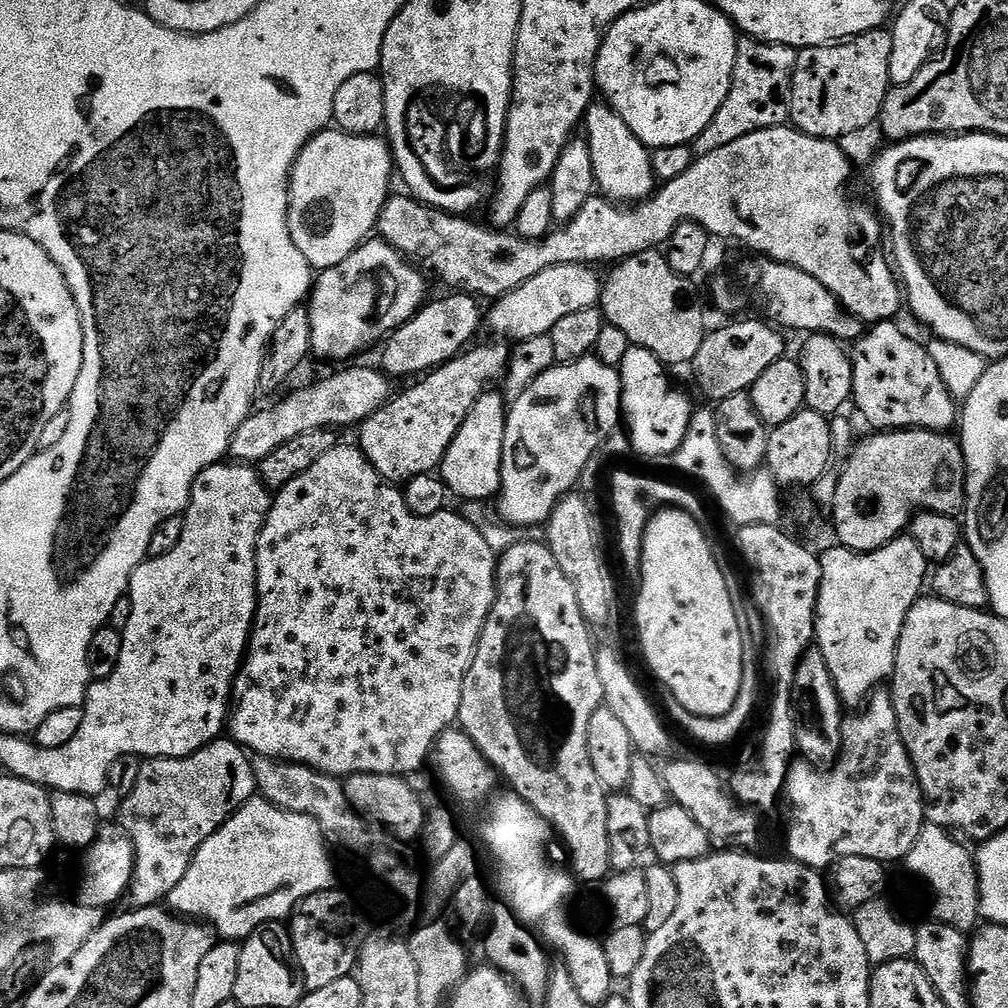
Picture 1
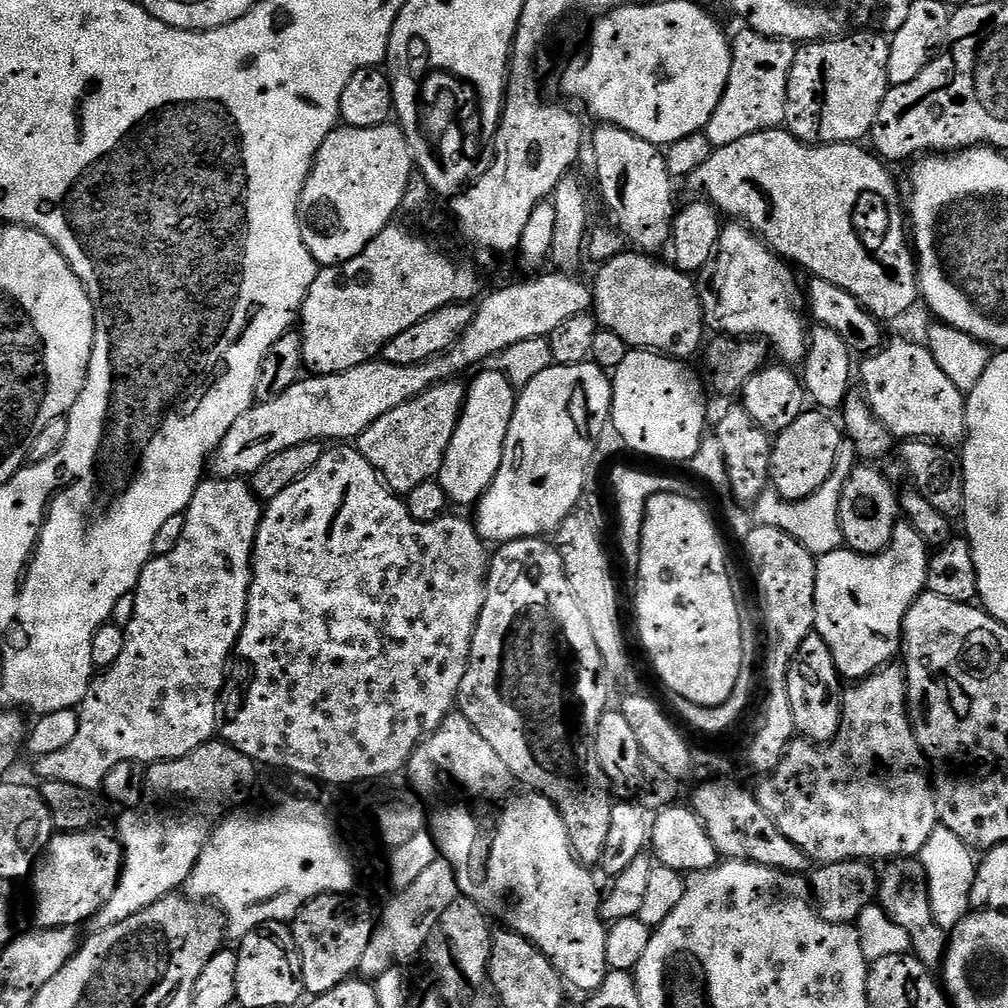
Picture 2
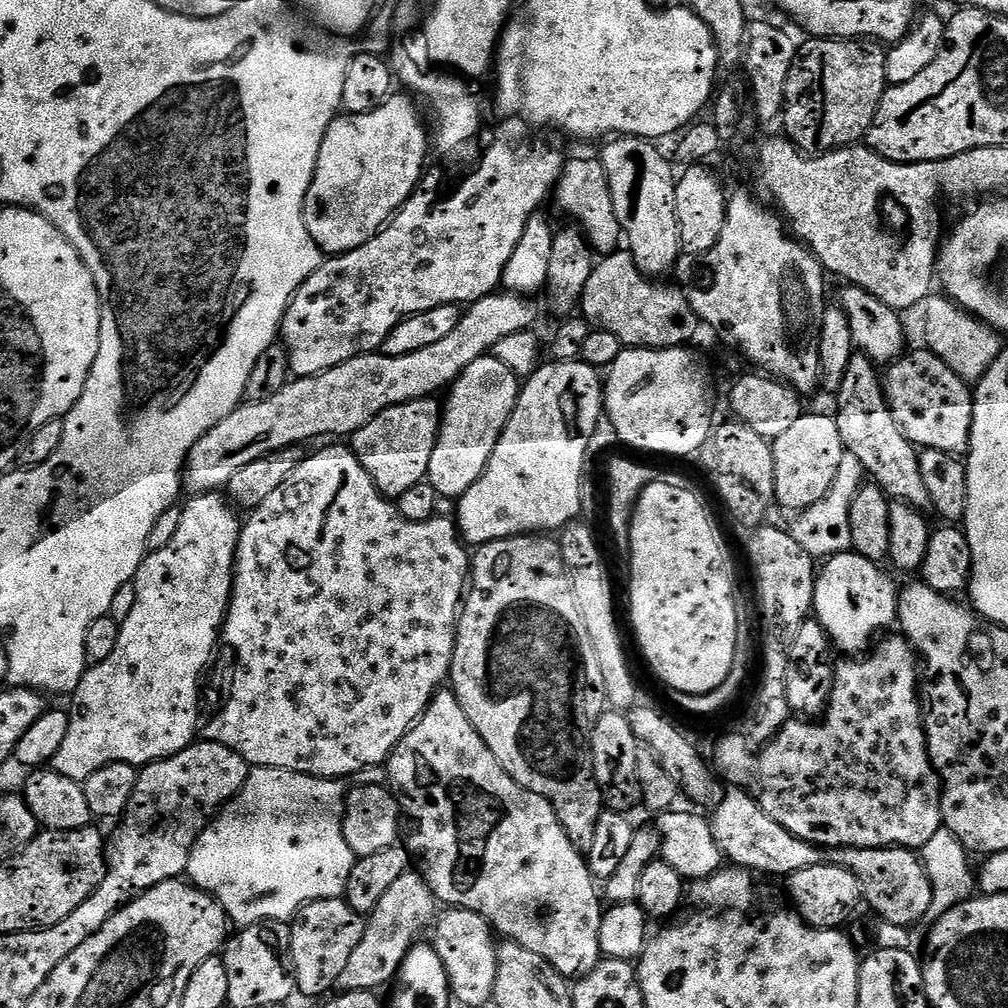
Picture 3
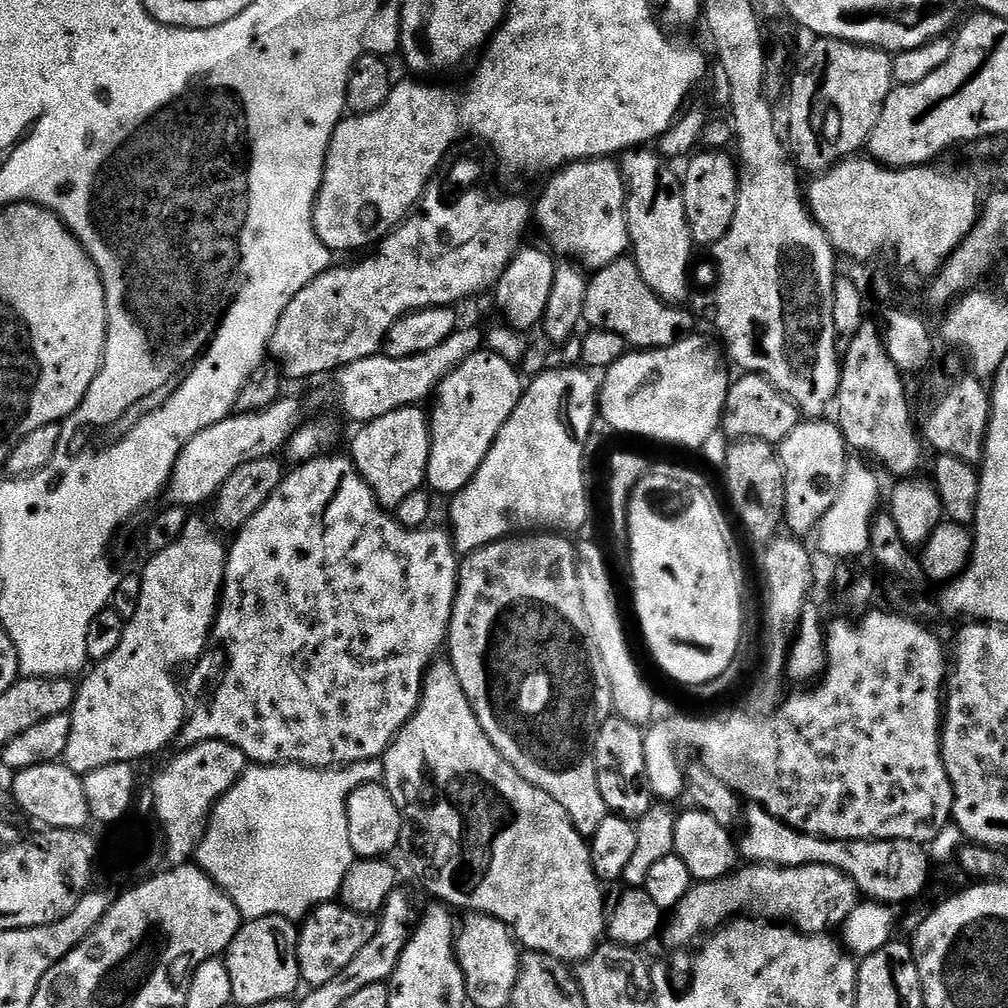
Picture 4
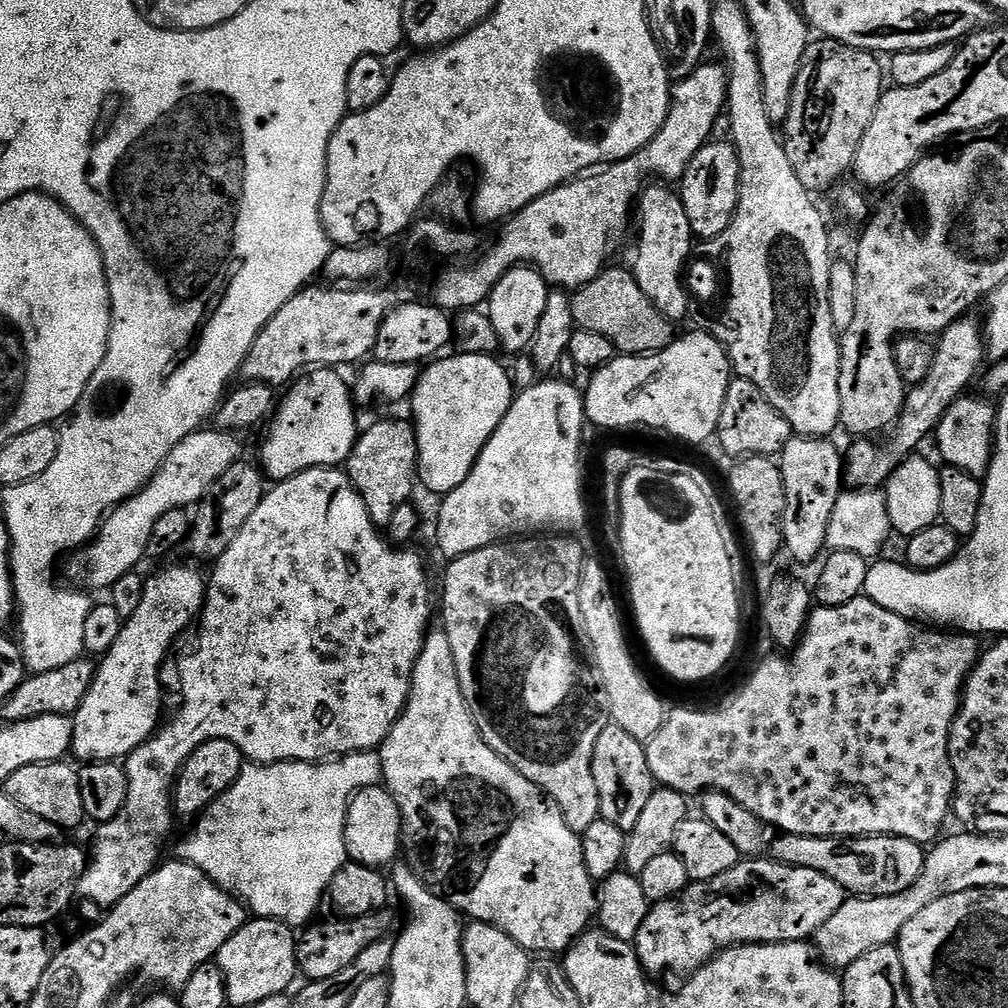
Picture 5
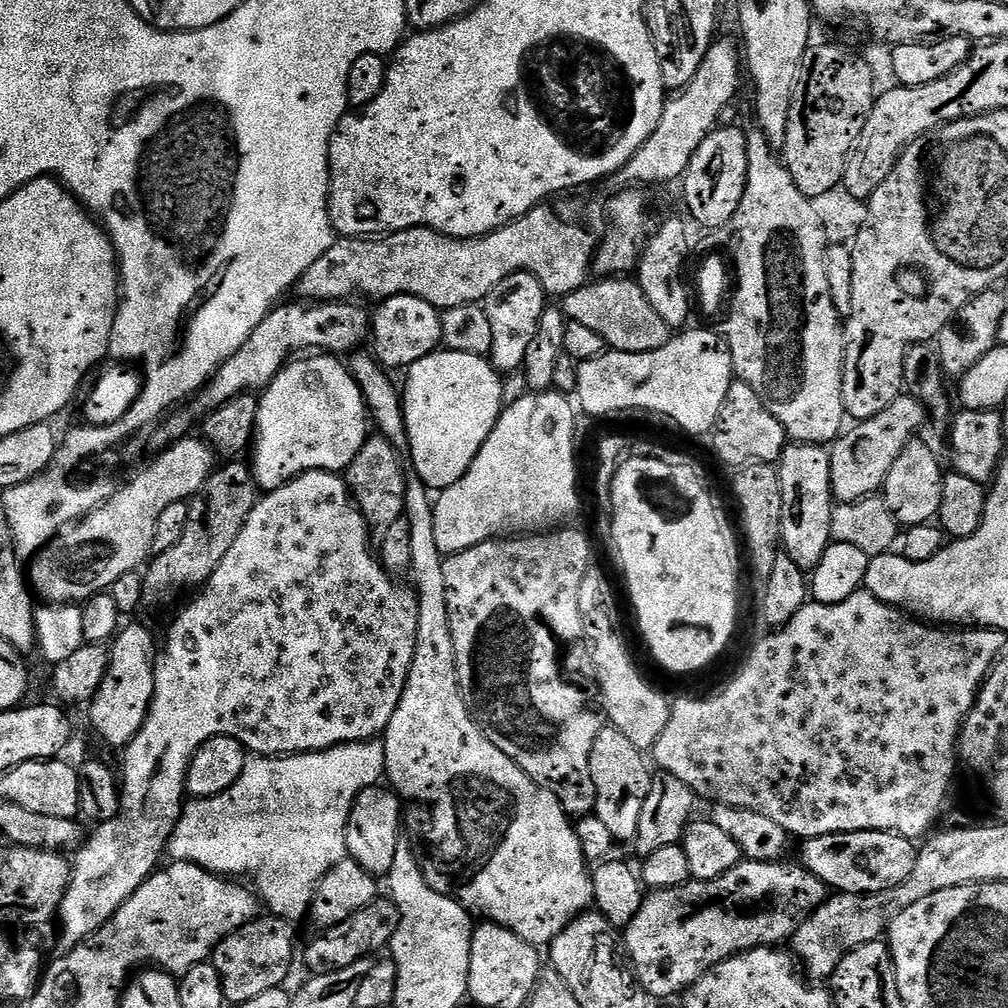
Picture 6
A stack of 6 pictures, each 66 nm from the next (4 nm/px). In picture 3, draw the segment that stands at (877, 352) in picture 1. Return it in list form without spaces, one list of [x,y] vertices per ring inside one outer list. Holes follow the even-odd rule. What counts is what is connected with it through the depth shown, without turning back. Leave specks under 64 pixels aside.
[[[921,350],[921,352],[909,351],[899,360],[887,365],[882,376],[884,396],[888,400],[888,408],[894,414],[900,431],[906,434],[911,444],[917,449],[942,450],[946,454],[957,458],[963,457],[969,451],[968,443],[972,437],[972,419],[974,418],[974,395],[969,381],[964,380],[942,358],[935,356],[933,352]]]

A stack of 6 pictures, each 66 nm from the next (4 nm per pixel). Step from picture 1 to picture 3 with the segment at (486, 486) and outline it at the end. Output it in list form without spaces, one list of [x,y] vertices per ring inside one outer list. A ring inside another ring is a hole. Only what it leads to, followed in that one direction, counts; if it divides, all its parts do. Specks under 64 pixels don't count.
[[[489,354],[478,358],[478,362],[470,362],[470,366],[466,366],[466,370],[462,370],[460,377],[447,389],[448,401],[445,399],[442,404],[440,433],[434,454],[430,454],[426,477],[427,483],[434,486],[440,497],[462,497],[474,482],[478,482],[512,416],[521,387],[521,381],[511,368],[503,365],[497,355]]]

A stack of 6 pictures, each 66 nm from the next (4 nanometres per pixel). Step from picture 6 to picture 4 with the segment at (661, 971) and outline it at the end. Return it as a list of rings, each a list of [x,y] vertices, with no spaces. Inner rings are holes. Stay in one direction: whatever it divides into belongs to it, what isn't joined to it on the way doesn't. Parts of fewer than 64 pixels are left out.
[[[749,863],[744,867],[748,868],[737,867],[717,880],[693,883],[686,898],[671,909],[669,916],[672,917],[669,920],[667,917],[663,925],[662,937],[670,947],[695,945],[705,933],[711,934],[745,914],[768,922],[787,922],[795,931],[805,932],[807,936],[828,934],[833,931],[831,928],[839,929],[844,925],[850,910],[858,903],[856,883],[842,874],[842,870],[830,866],[775,868],[773,864]]]

